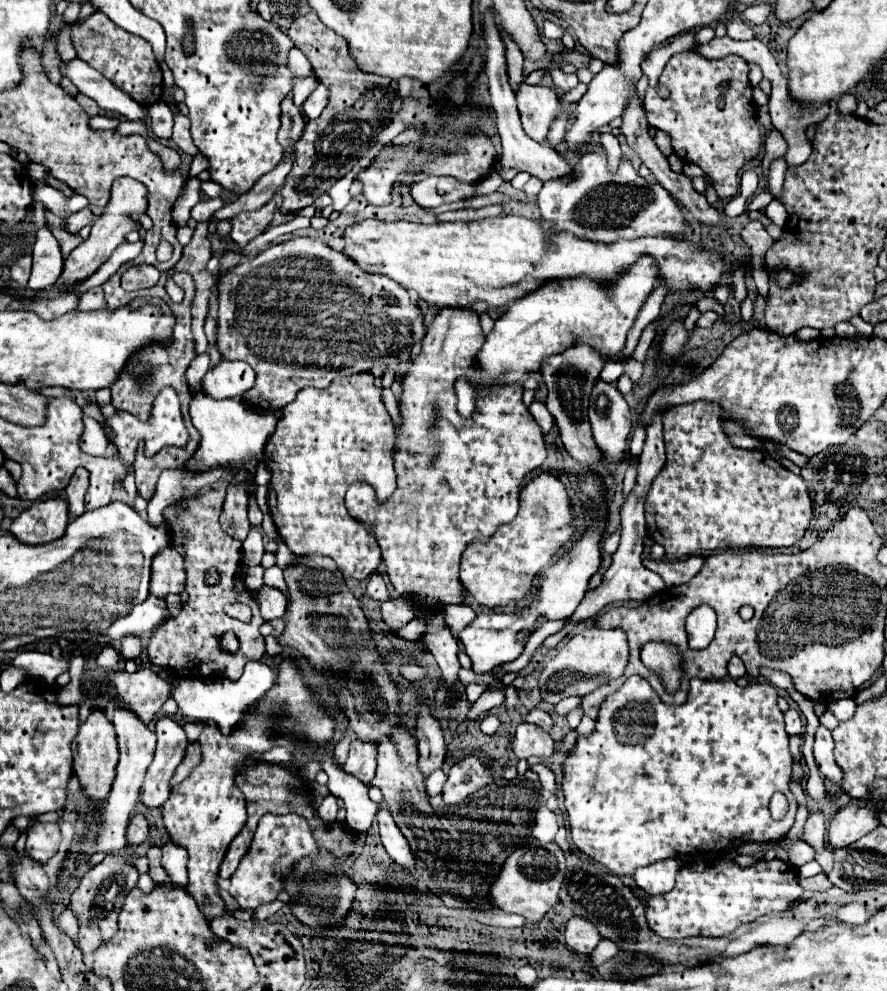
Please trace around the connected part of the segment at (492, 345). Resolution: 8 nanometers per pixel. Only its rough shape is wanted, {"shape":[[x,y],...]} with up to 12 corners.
{"shape":[[641,256],[601,288],[549,280],[495,320],[477,372],[525,382],[577,344],[625,348],[657,286]]}

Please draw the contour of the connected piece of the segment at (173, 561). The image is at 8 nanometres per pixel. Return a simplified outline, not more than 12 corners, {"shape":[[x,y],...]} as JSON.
{"shape":[[181,554],[153,558],[149,592],[157,598],[185,590]]}

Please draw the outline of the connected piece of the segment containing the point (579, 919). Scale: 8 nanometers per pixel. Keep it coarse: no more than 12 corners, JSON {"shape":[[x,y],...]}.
{"shape":[[573,916],[565,924],[571,950],[589,956],[601,934],[591,920]]}

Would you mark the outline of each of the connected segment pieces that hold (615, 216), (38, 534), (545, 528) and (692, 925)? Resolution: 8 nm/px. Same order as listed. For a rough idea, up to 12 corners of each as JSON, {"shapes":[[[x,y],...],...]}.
{"shapes":[[[601,144],[543,182],[549,232],[685,238],[683,208]],[[47,498],[21,512],[11,532],[25,544],[61,538],[69,504]],[[533,476],[519,514],[469,544],[461,584],[483,606],[531,594],[575,538],[567,488]],[[783,860],[683,864],[647,896],[669,940],[727,936],[801,896]]]}

